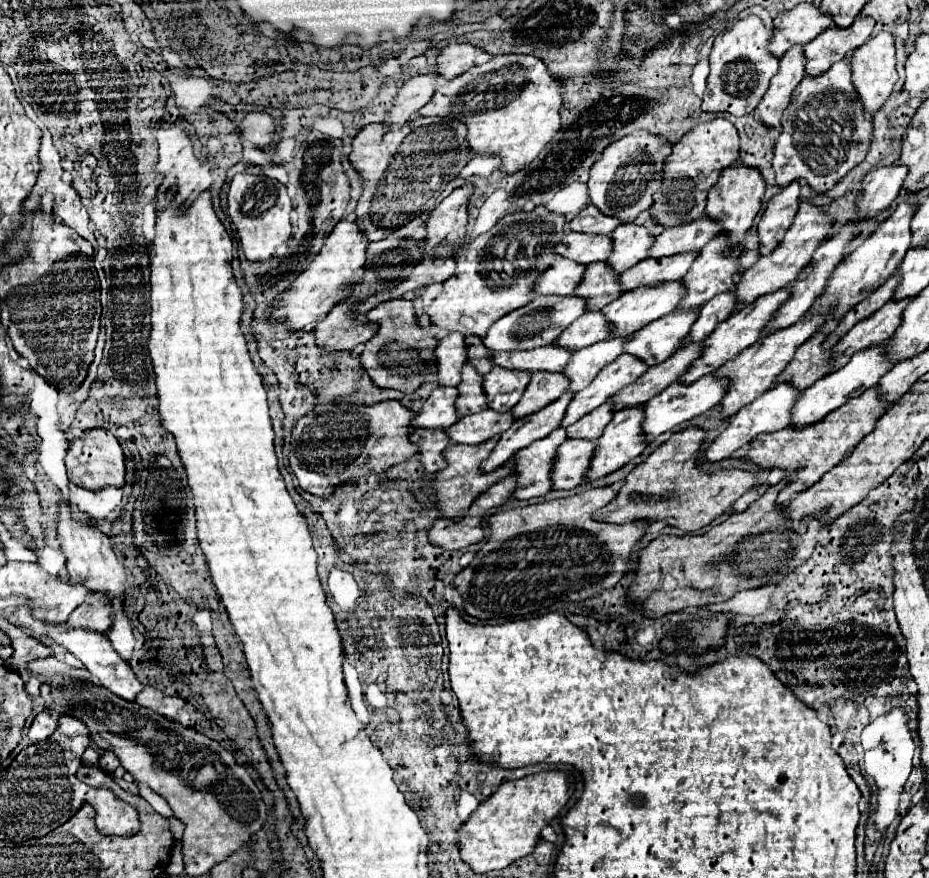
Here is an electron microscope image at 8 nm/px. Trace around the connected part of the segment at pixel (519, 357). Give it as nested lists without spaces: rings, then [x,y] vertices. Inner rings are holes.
[[[542,345],[538,349],[526,349],[526,351],[492,353],[496,365],[506,369],[526,369],[530,373],[562,371],[572,355],[574,355],[572,349],[560,349],[560,345]]]

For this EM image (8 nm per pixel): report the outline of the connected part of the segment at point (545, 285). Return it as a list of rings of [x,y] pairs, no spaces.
[[[558,259],[538,277],[534,289],[540,295],[572,295],[584,273],[586,265],[574,265],[574,261]]]

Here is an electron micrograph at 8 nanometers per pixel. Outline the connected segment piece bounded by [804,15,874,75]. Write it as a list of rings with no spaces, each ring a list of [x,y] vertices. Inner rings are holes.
[[[858,15],[850,29],[826,29],[810,43],[804,45],[806,55],[806,75],[820,75],[830,69],[832,63],[844,59],[850,51],[860,47],[874,29],[872,17]]]

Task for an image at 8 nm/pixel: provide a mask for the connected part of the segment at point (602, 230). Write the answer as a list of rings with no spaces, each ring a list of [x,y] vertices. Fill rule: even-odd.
[[[588,205],[586,209],[582,209],[582,211],[568,223],[568,229],[570,229],[570,231],[578,231],[578,233],[610,235],[618,225],[620,225],[620,223],[618,223],[616,217],[606,217],[606,215],[600,213],[594,205]]]

